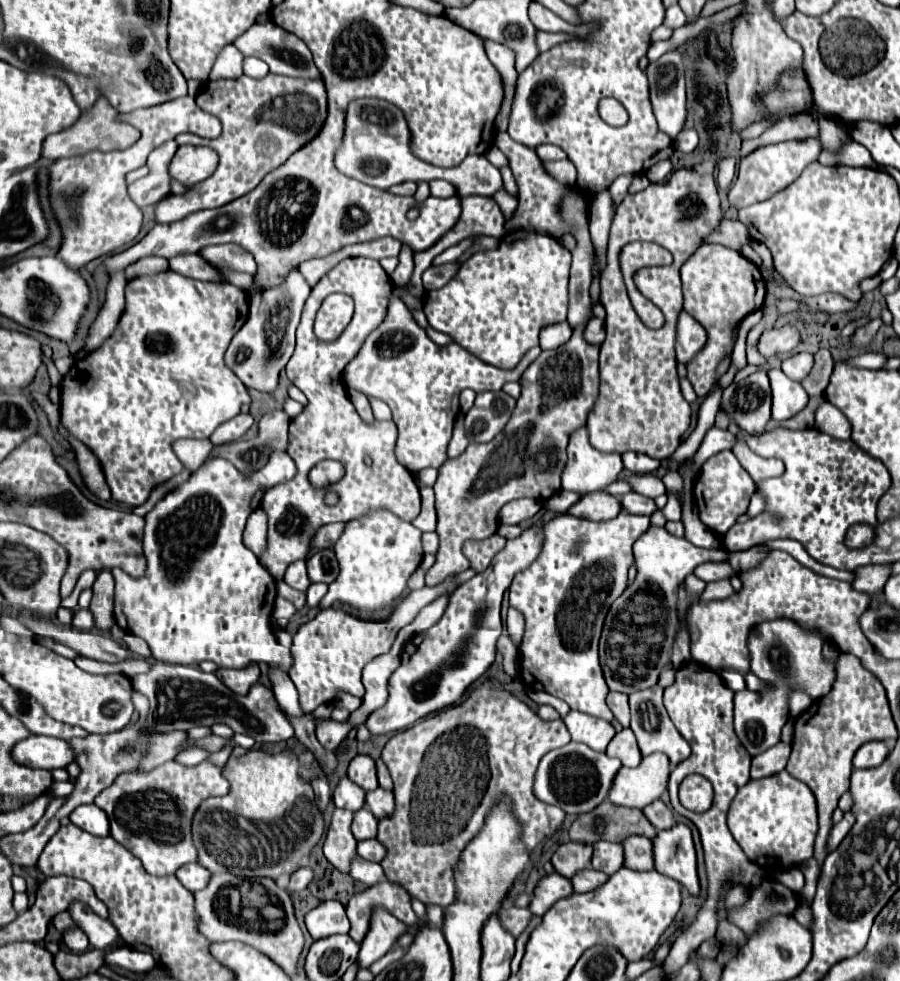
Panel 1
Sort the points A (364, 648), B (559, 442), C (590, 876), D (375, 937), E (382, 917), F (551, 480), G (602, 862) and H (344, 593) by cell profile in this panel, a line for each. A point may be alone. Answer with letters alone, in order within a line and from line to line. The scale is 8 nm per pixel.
A
B F
C
D E
G
H

